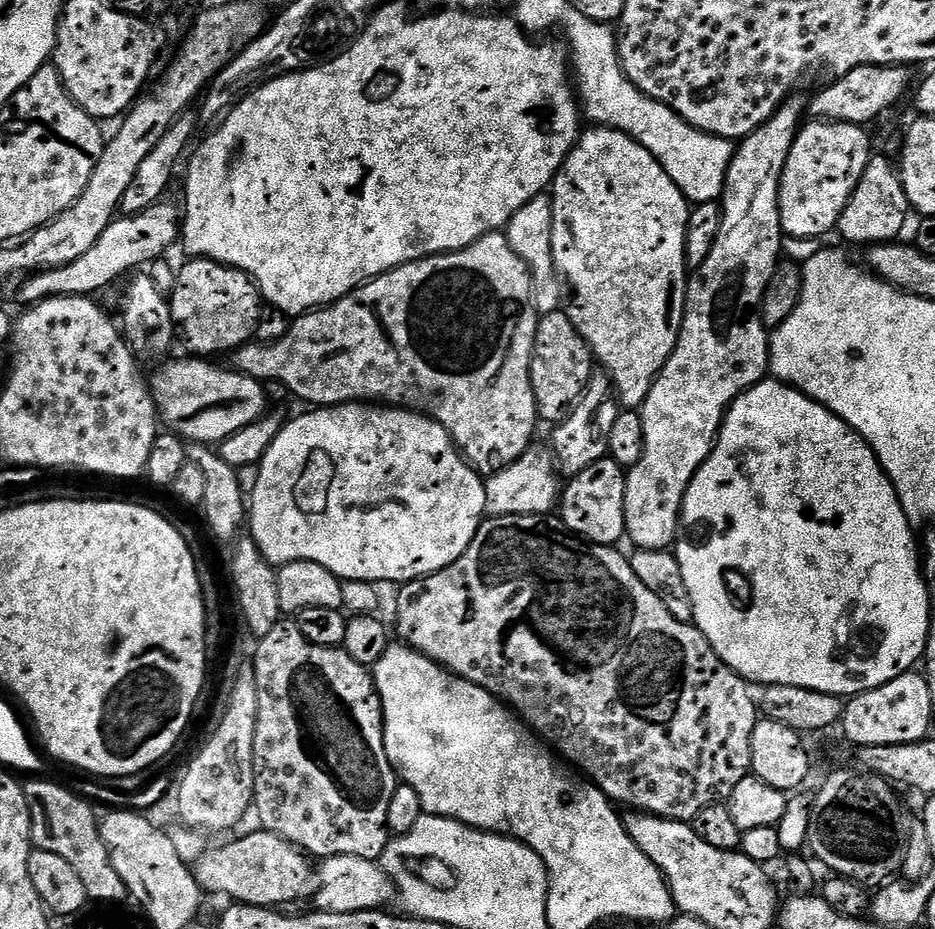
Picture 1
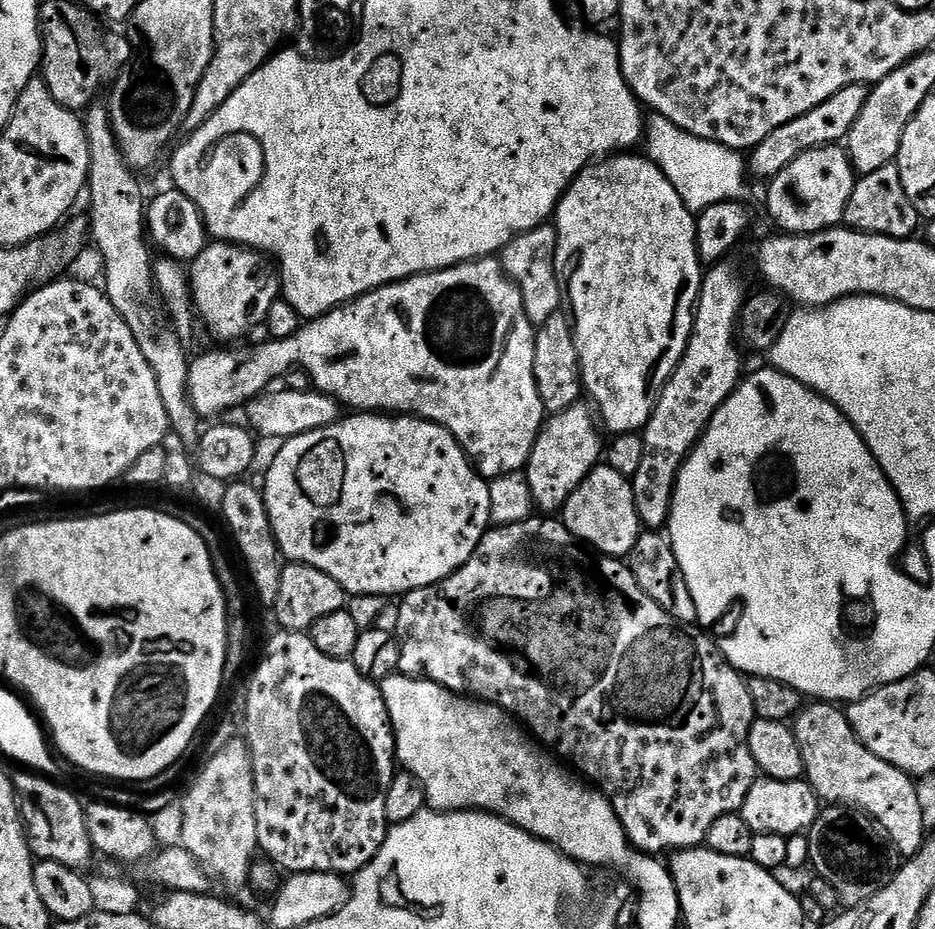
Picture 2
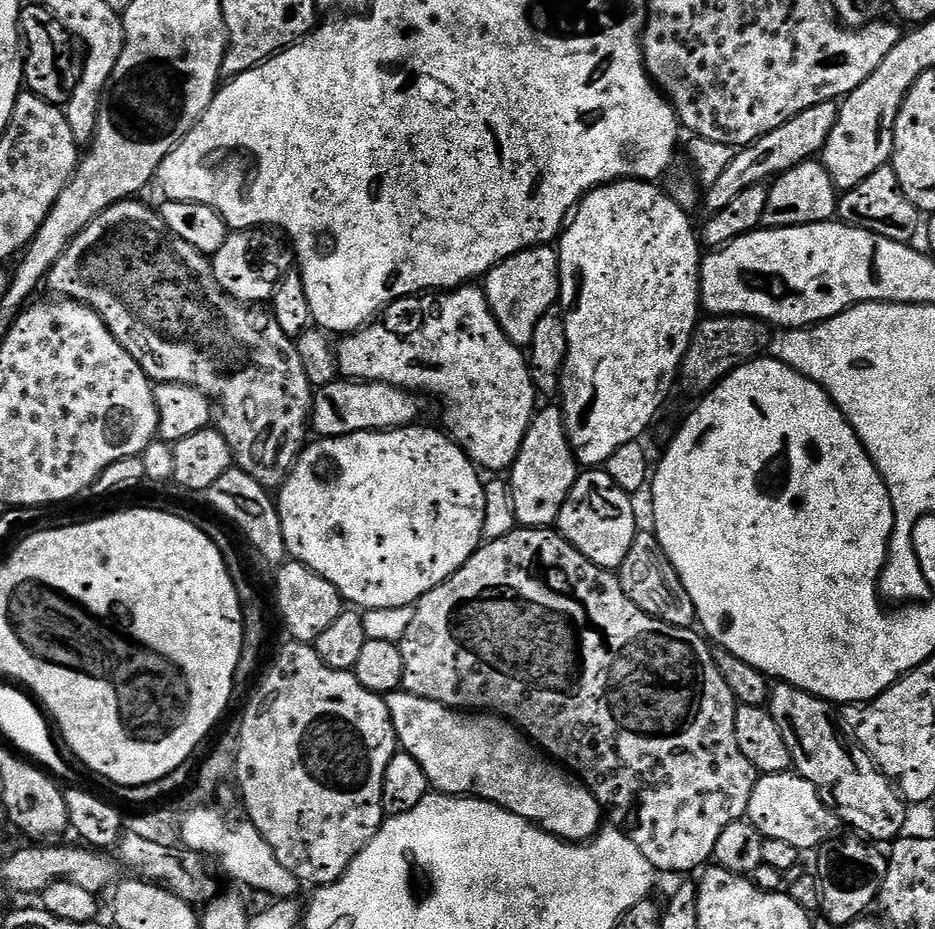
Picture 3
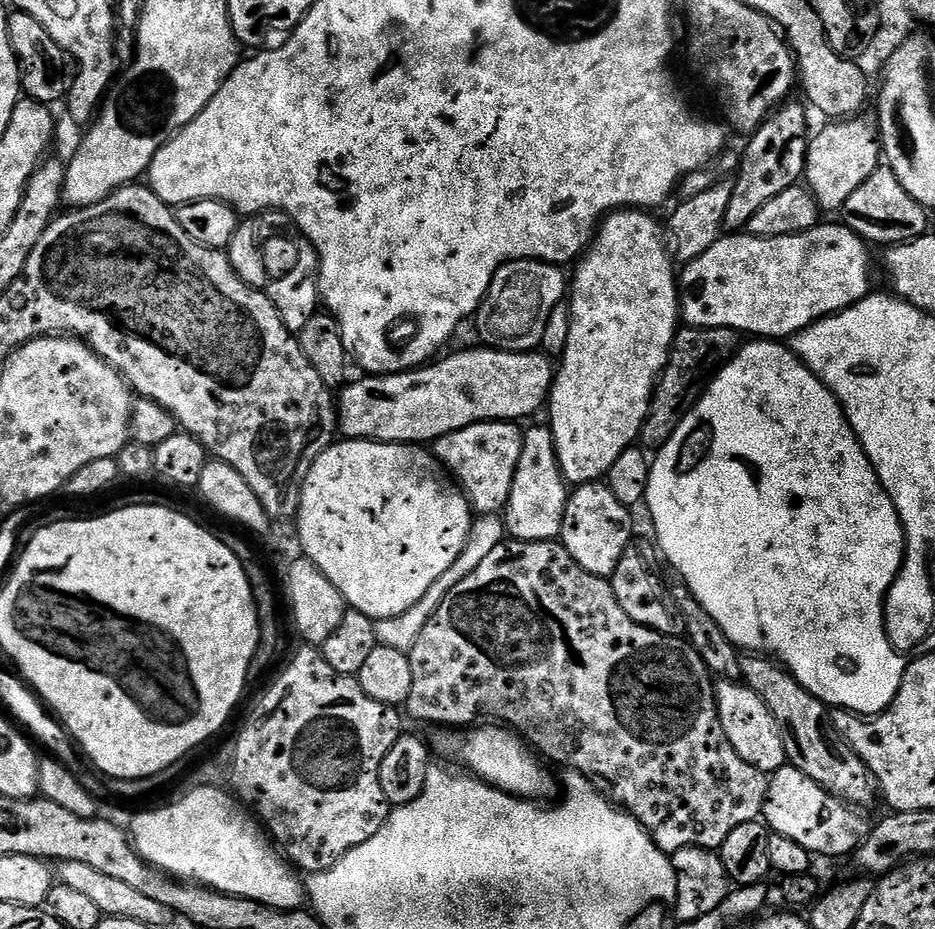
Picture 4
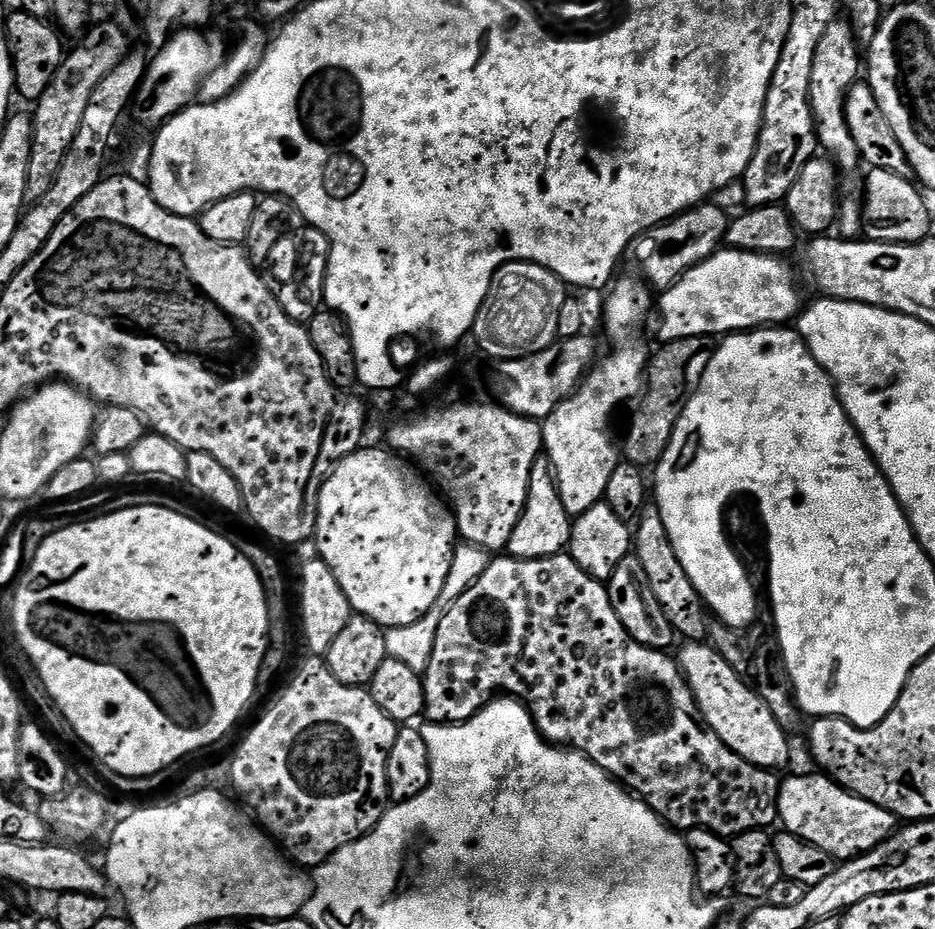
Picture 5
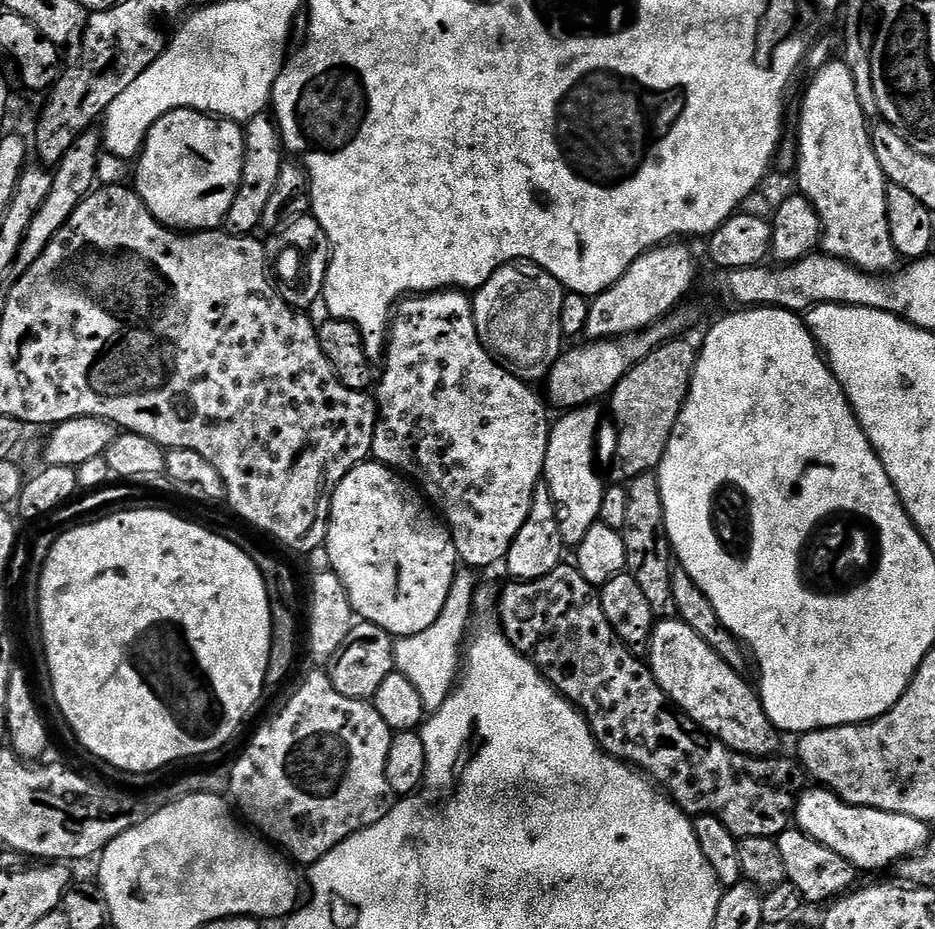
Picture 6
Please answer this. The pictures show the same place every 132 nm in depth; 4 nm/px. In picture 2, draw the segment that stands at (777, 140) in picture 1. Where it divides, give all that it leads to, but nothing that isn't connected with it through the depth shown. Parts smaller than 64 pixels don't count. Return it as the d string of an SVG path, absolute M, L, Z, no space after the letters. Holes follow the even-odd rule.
M728 262L713 264L703 273L692 322L692 336L688 339L683 358L668 379L668 385L656 399L656 408L648 425L642 429L642 463L638 466L638 474L630 479L638 518L648 530L660 530L667 525L668 511L672 509L672 492L676 489L676 476L684 465L684 459L704 435L713 414L742 379L742 352L738 347L736 321L744 308L746 291L743 278L730 265Z

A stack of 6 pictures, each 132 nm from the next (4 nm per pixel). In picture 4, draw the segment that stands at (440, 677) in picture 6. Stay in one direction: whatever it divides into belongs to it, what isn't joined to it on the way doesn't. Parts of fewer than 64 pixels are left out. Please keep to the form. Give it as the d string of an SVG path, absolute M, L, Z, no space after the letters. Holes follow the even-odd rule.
M477 515L473 519L472 529L466 538L466 546L462 550L462 554L458 554L458 558L454 558L454 566L450 566L450 570L446 570L446 574L442 574L442 578L438 578L438 582L434 582L434 586L430 586L430 590L426 590L426 594L422 594L422 598L418 598L418 602L414 602L414 606L410 606L410 610L406 610L406 614L398 614L394 618L382 618L376 621L377 645L407 653L411 652L414 642L418 642L418 634L422 634L422 626L426 626L426 622L430 622L434 610L438 610L438 606L442 606L442 602L446 602L446 594L450 594L450 590L454 590L454 586L458 586L458 582L462 582L462 578L474 574L474 570L478 570L478 565L493 552L494 546L503 544L505 539L506 529L504 521L499 515Z

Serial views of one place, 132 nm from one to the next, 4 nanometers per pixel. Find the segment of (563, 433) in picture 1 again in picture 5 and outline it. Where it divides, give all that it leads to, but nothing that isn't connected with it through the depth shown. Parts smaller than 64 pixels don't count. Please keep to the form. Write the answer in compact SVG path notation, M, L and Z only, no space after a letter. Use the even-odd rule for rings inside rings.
M542 454L534 462L534 470L530 470L530 490L526 506L522 510L518 526L514 526L514 534L510 534L507 555L517 556L519 560L559 556L567 549L568 539L571 537L572 520L566 506L562 506L562 498L556 488L556 473L552 471L547 455Z

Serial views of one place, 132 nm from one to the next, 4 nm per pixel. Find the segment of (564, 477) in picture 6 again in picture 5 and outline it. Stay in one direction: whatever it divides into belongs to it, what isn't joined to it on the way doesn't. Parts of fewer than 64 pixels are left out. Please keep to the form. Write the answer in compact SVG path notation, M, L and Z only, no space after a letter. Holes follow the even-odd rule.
M635 275L622 276L607 289L608 297L604 300L604 332L612 343L612 352L605 356L603 353L588 369L587 376L572 395L567 396L542 422L543 451L556 473L556 488L560 492L562 506L566 506L572 518L603 501L610 474L614 474L622 460L617 441L616 444L612 441L612 432L608 429L612 424L612 415L627 400L635 401L646 383L650 348L644 345L640 327L648 311L651 308L653 311L654 292L643 279Z

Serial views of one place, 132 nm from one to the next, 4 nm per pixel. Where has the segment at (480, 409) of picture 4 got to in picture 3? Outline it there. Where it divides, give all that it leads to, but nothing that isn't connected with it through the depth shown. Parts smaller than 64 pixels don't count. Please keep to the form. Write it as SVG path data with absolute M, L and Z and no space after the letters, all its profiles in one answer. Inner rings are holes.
M337 378L315 389L312 402L311 427L317 437L349 436L355 432L386 432L390 428L415 425L420 416L421 397L393 384Z

